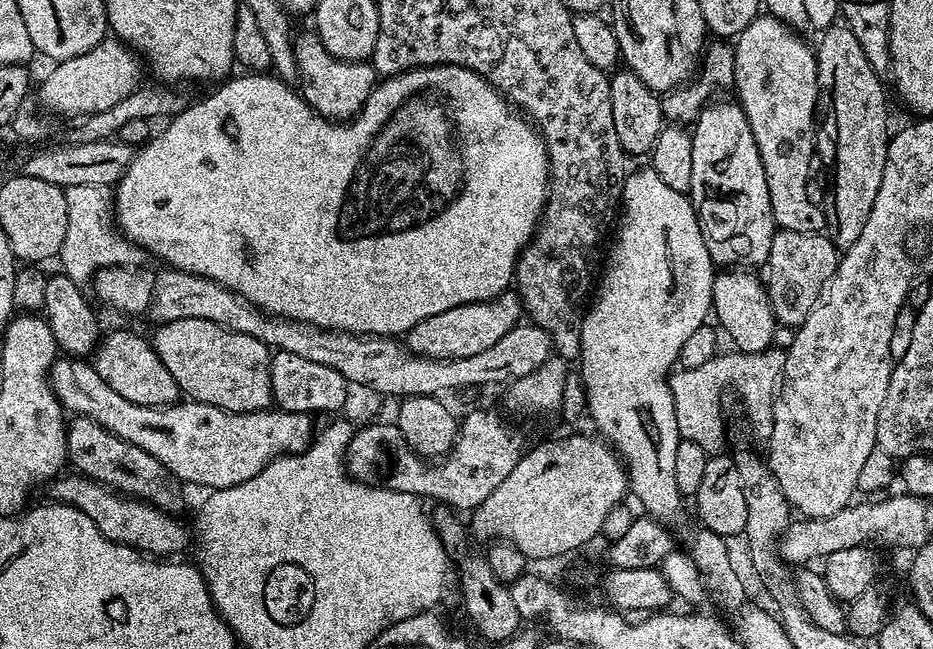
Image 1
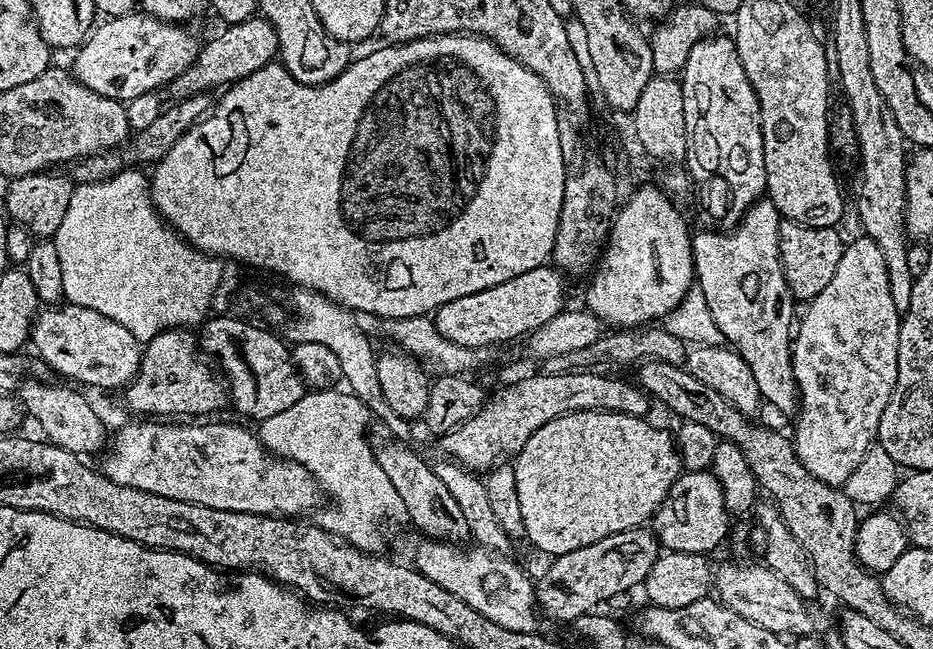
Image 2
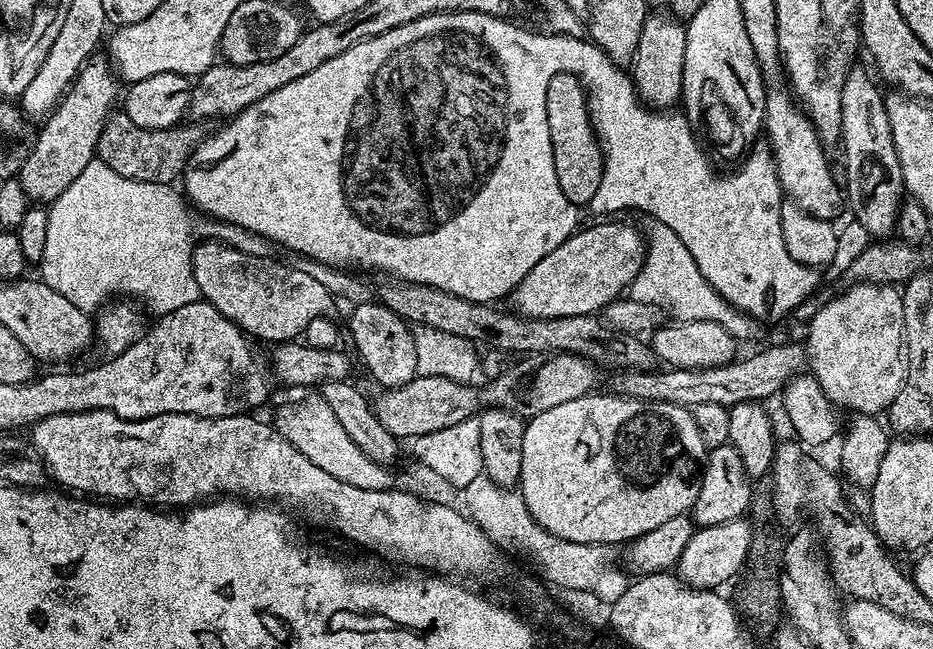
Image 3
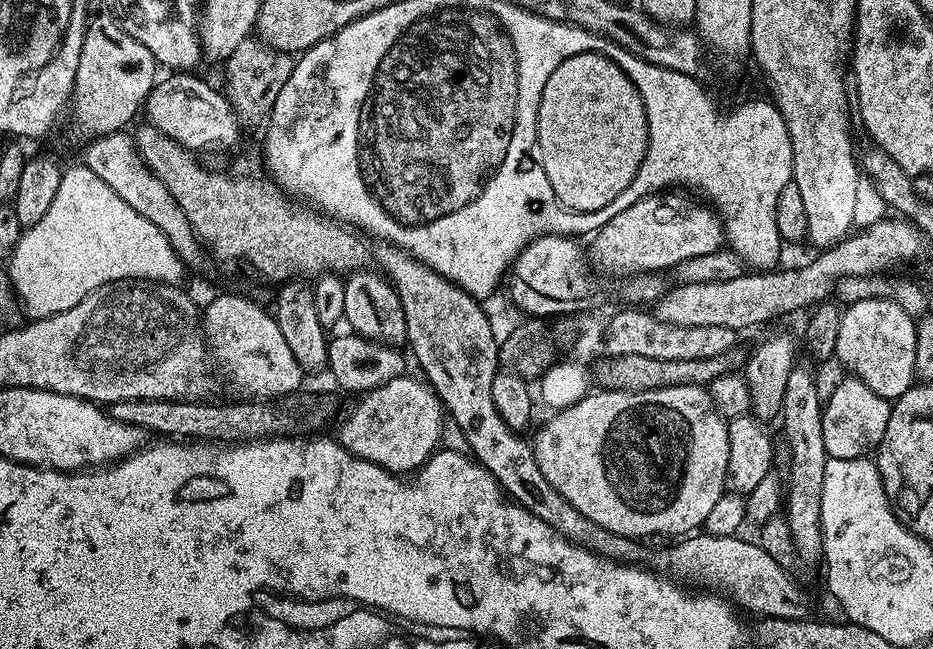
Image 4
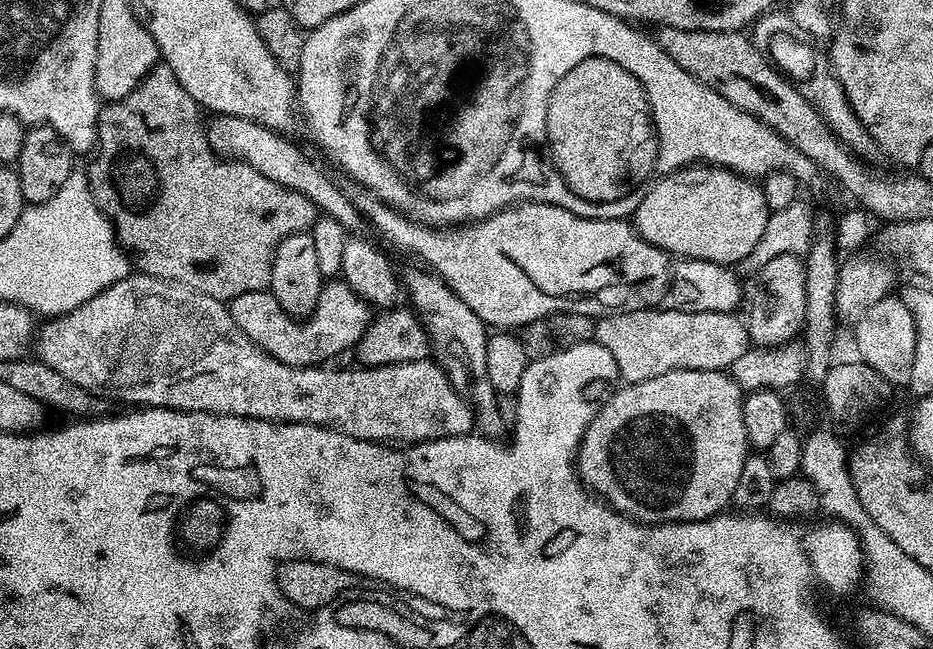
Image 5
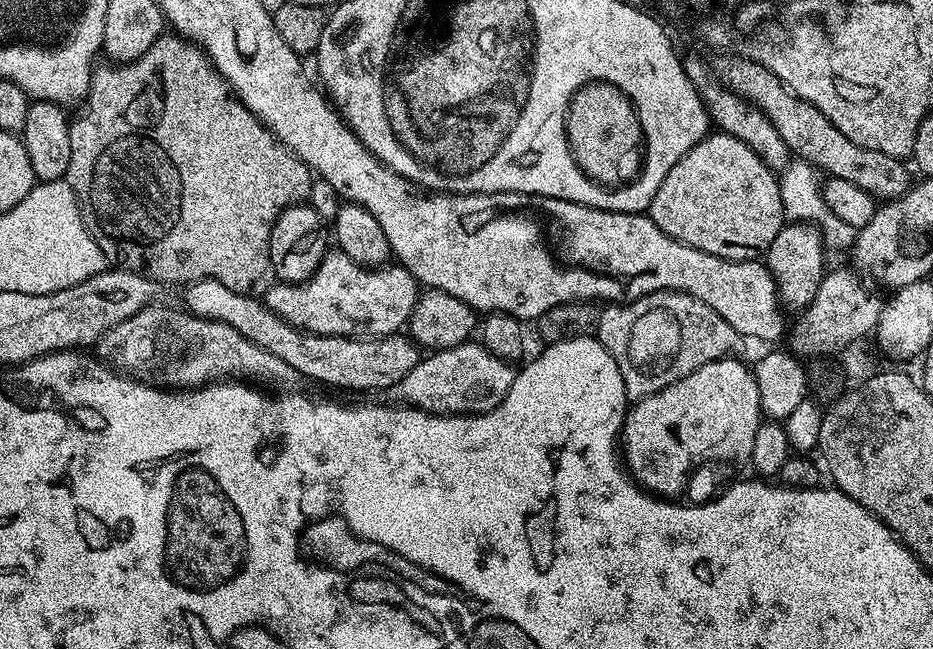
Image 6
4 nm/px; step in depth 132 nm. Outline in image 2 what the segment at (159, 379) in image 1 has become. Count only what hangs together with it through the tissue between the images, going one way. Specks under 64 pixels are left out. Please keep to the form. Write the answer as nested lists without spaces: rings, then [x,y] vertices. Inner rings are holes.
[[[67,302],[37,311],[30,344],[36,347],[33,348],[35,355],[47,362],[59,377],[66,376],[70,379],[67,381],[77,385],[117,390],[123,389],[135,378],[142,351],[141,341],[136,340],[126,326],[110,322],[110,318],[106,318],[106,314],[98,314],[98,310],[86,310],[86,306]]]

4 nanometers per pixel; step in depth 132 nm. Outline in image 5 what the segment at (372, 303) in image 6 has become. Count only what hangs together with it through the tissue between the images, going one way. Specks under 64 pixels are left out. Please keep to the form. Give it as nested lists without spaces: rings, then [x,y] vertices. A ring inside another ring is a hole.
[[[340,278],[333,279],[322,288],[317,308],[303,322],[289,317],[268,290],[238,294],[227,301],[226,307],[238,330],[251,344],[256,344],[267,356],[295,368],[315,368],[331,361],[328,360],[331,356],[338,355],[346,348],[351,349],[370,323],[369,305]]]

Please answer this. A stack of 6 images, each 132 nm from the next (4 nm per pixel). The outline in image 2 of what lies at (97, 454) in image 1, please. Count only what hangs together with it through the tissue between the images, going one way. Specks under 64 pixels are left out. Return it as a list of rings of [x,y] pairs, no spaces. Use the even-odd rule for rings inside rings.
[[[31,378],[25,379],[18,388],[18,400],[22,405],[23,411],[28,412],[36,419],[36,424],[41,428],[43,439],[50,444],[56,444],[62,450],[70,450],[76,456],[81,458],[87,457],[88,448],[100,448],[103,449],[106,444],[106,436],[104,440],[104,424],[100,421],[100,416],[96,413],[96,408],[83,396],[80,391],[75,387],[66,386],[70,388],[62,388],[58,385],[58,382],[51,384],[44,384],[40,380],[33,380]]]

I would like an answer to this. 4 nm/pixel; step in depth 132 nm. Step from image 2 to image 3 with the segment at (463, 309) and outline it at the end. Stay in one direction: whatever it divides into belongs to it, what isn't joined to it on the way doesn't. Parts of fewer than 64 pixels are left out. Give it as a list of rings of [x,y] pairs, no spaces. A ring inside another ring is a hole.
[[[592,224],[572,233],[558,250],[550,250],[511,292],[511,307],[530,318],[566,318],[599,313],[611,300],[625,295],[631,281],[643,266],[646,240],[632,224]]]

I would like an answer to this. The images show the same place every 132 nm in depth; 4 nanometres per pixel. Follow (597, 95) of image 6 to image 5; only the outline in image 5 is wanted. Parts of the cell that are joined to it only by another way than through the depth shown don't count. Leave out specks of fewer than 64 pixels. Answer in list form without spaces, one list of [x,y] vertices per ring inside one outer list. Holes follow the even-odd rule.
[[[603,56],[581,57],[560,75],[548,95],[547,116],[544,118],[544,138],[548,140],[551,163],[585,203],[612,202],[625,192],[633,178],[651,174],[655,167],[656,132],[645,90],[628,70]]]

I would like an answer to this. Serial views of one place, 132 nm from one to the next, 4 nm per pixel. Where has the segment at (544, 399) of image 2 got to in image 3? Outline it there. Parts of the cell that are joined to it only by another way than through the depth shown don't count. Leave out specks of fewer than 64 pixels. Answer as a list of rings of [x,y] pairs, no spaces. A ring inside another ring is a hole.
[[[772,344],[753,356],[737,358],[731,364],[720,364],[717,368],[668,368],[637,372],[628,370],[616,374],[611,391],[618,396],[645,400],[646,402],[670,402],[683,408],[697,408],[705,402],[718,402],[732,408],[742,402],[764,402],[767,396],[781,391],[785,384],[801,375],[806,368],[806,348],[800,344]]]

